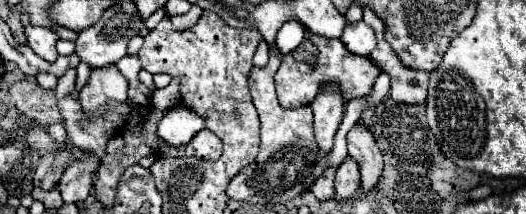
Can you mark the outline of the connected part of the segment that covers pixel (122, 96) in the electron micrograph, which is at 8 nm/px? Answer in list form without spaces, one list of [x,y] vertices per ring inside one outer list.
[[[115,65],[103,67],[101,71],[91,71],[87,85],[79,91],[79,103],[87,117],[99,117],[101,109],[109,103],[129,103],[127,79],[119,73]]]

